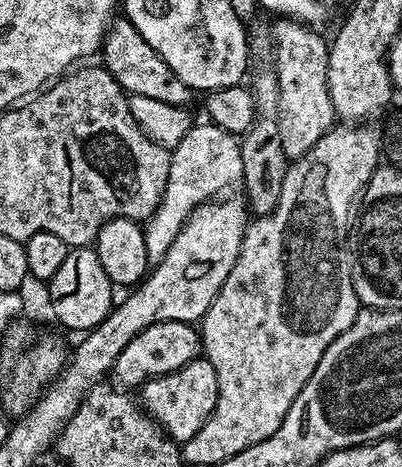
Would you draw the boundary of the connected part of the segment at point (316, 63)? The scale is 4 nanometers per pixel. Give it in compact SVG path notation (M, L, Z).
M279 18L271 24L271 33L275 39L273 67L279 87L281 146L291 162L305 155L337 120L327 85L329 44L315 32L318 31L314 27L300 24L297 20Z

